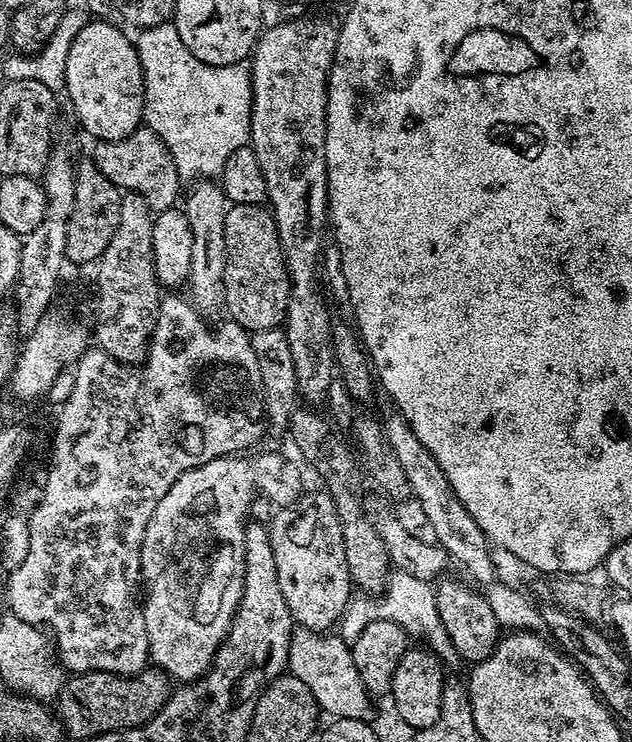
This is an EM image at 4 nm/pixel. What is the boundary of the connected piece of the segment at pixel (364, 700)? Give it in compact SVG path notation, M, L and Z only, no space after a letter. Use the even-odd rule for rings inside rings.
M297 627L290 638L287 671L306 682L310 694L314 694L321 713L337 720L354 718L371 721L373 697L366 690L362 678L358 674L358 666L354 666L354 658L349 641L343 640L339 634L310 632L306 628Z

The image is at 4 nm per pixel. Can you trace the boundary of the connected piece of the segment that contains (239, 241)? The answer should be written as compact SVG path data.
M233 204L226 214L226 274L224 275L224 308L229 312L231 323L242 326L245 332L261 332L271 328L279 328L288 319L288 303L292 293L292 283L288 277L288 267L284 261L282 242L278 238L278 226L274 222L271 211L264 204Z

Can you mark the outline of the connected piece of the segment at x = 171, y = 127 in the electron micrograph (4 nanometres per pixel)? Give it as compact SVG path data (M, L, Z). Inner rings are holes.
M247 63L207 68L156 68L144 83L143 123L170 150L181 181L219 177L234 150L249 147L252 134L252 70Z

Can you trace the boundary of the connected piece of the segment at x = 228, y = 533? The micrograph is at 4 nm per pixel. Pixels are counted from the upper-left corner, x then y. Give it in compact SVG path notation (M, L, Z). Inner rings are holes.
M264 452L261 456L233 454L219 456L178 478L166 498L158 502L140 551L142 588L148 591L142 607L146 622L148 655L151 663L176 682L195 682L212 667L220 645L232 628L232 619L240 608L244 593L244 531L249 523L248 511L256 495L265 496L275 506L296 503L305 491L300 472L284 456Z

